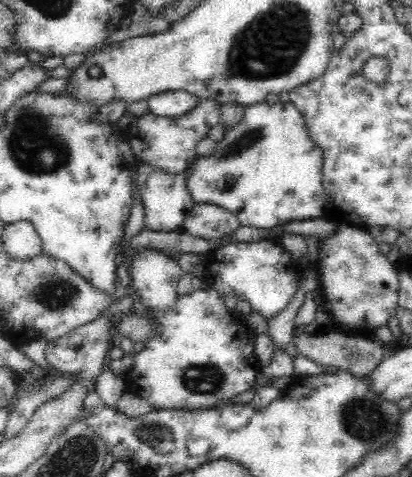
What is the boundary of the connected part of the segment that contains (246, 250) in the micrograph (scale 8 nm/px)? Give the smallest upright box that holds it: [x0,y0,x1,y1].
[204,241,298,319]

